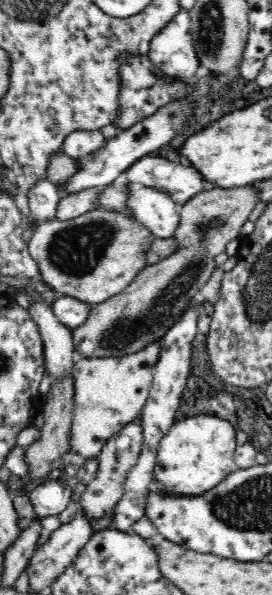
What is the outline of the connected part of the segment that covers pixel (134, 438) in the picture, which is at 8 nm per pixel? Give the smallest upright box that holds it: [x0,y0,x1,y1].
[81,416,143,521]

